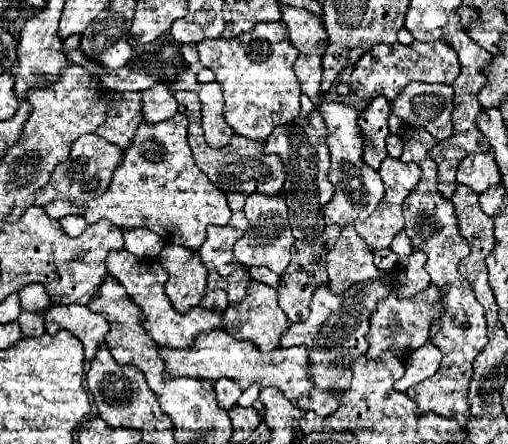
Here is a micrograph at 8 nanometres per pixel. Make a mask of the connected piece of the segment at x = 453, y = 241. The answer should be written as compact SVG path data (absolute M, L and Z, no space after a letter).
M409 126L403 132L403 142L405 148L401 158L405 162L415 162L423 172L419 186L415 186L415 190L403 202L405 234L411 238L413 248L419 248L429 256L425 268L431 276L431 282L441 288L445 306L443 316L431 326L431 344L443 352L441 366L431 378L413 384L407 390L407 396L417 402L421 412L435 412L445 418L455 418L457 422L461 422L461 426L465 426L469 420L467 386L473 376L473 360L487 344L485 310L479 306L469 282L457 270L459 262L471 252L471 248L459 234L453 202L441 196L437 190L437 164L429 156L431 148L437 144L437 138L433 138L427 130L419 126Z

